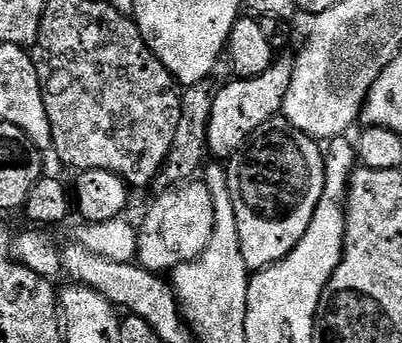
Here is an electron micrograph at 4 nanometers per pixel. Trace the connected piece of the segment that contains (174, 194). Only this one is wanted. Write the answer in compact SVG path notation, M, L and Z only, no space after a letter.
M192 180L160 193L158 196L160 198L148 208L143 223L141 221L138 223L139 239L135 257L138 265L142 266L144 270L150 270L152 274L163 276L168 272L174 272L181 264L192 262L194 258L201 256L201 252L205 252L205 248L213 236L215 217L213 216L212 197L209 196L206 185L202 181Z

